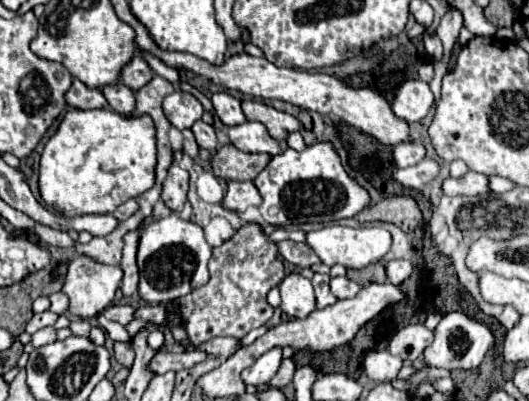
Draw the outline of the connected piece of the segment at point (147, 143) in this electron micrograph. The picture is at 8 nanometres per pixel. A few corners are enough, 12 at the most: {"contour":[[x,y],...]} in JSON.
{"contour":[[68,109],[40,155],[66,217],[154,185],[150,115]]}

